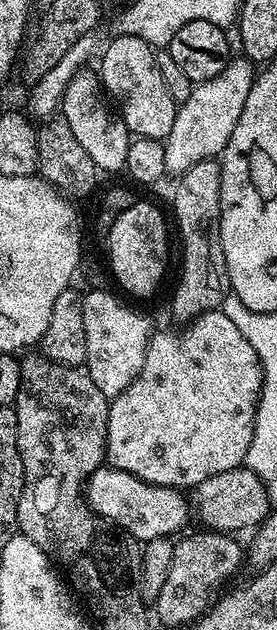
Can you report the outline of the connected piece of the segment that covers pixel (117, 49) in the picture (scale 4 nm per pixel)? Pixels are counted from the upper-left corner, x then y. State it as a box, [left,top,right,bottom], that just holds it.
[98,34,178,140]

